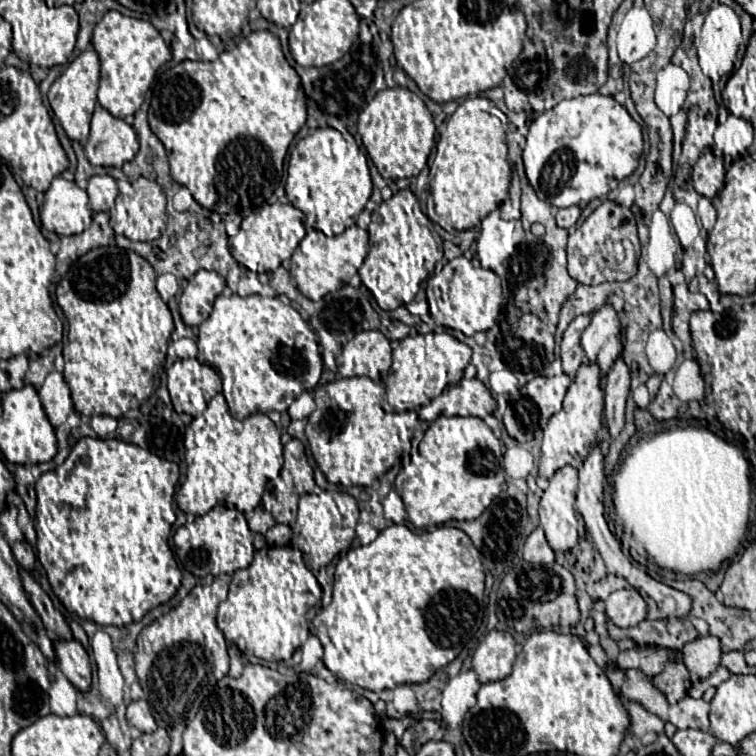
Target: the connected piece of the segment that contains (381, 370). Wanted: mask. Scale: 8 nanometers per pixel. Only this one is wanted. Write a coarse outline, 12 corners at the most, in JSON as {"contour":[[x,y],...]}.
{"contour":[[381,331],[357,333],[337,357],[338,376],[385,383],[391,345]]}

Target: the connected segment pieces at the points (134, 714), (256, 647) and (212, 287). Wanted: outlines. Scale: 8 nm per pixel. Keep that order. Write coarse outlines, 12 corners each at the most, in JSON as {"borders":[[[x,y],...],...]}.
{"borders":[[[145,699],[127,705],[127,721],[143,733],[157,729]],[[293,547],[235,571],[217,627],[241,653],[289,661],[322,588]],[[197,271],[179,299],[189,327],[201,325],[225,289],[215,271]]]}

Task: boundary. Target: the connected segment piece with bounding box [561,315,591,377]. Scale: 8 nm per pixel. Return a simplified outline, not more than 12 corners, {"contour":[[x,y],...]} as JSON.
{"contour":[[579,315],[569,323],[561,341],[563,371],[575,377],[585,359],[581,333],[591,315]]}

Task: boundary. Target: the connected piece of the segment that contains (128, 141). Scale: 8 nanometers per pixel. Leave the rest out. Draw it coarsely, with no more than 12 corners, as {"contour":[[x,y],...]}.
{"contour":[[97,105],[89,163],[121,167],[139,141],[133,127]]}

